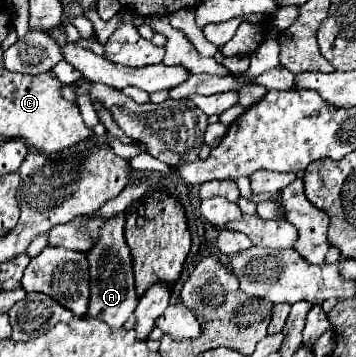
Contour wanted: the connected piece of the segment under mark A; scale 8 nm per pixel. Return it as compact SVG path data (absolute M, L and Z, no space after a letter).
M117 214L113 218L107 218L105 226L101 228L99 242L87 254L89 276L91 276L91 304L89 304L87 316L103 320L111 328L121 328L139 304L139 296L135 292L135 282L133 282L131 252L127 248L125 238L123 238L123 230L125 230L125 214Z

